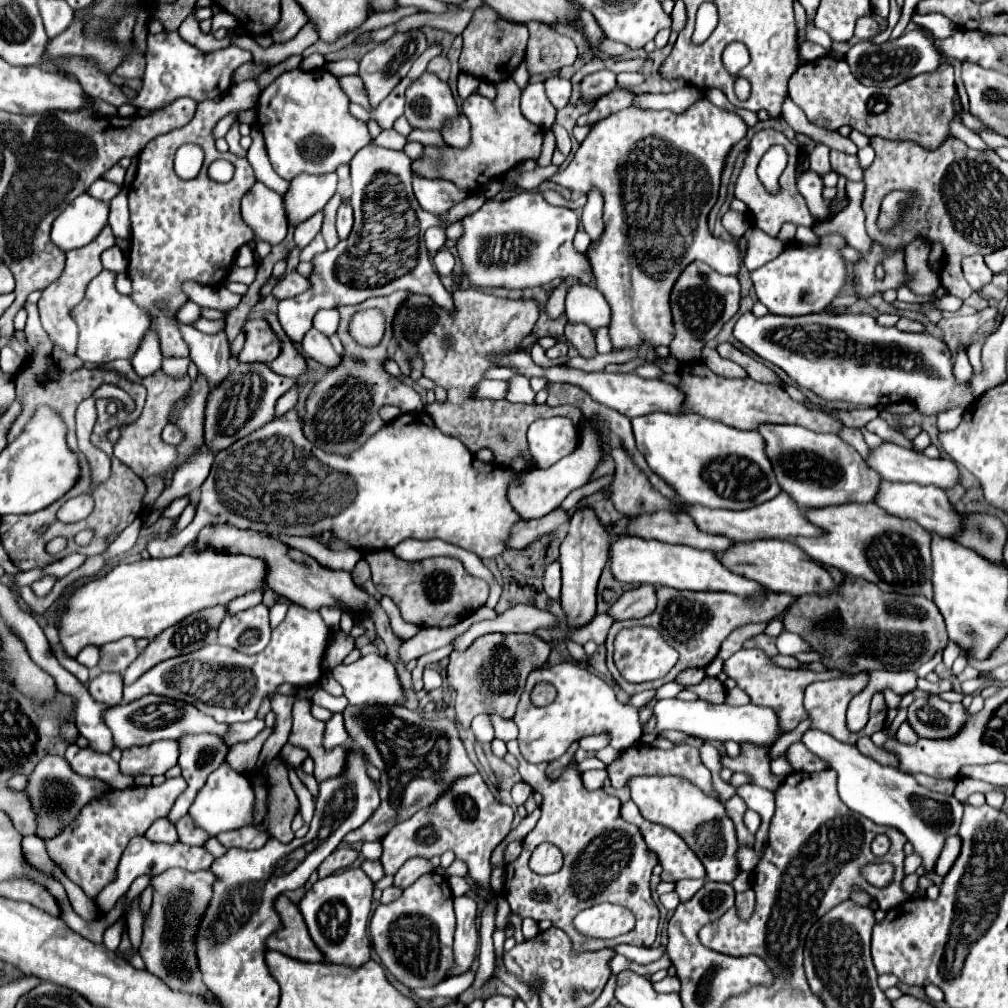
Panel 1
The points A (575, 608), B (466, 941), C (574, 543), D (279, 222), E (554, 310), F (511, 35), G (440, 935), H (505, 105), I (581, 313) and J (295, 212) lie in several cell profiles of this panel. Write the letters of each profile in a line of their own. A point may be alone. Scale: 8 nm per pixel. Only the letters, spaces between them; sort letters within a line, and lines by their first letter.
A C
B
D
E
F
G
H
I
J

